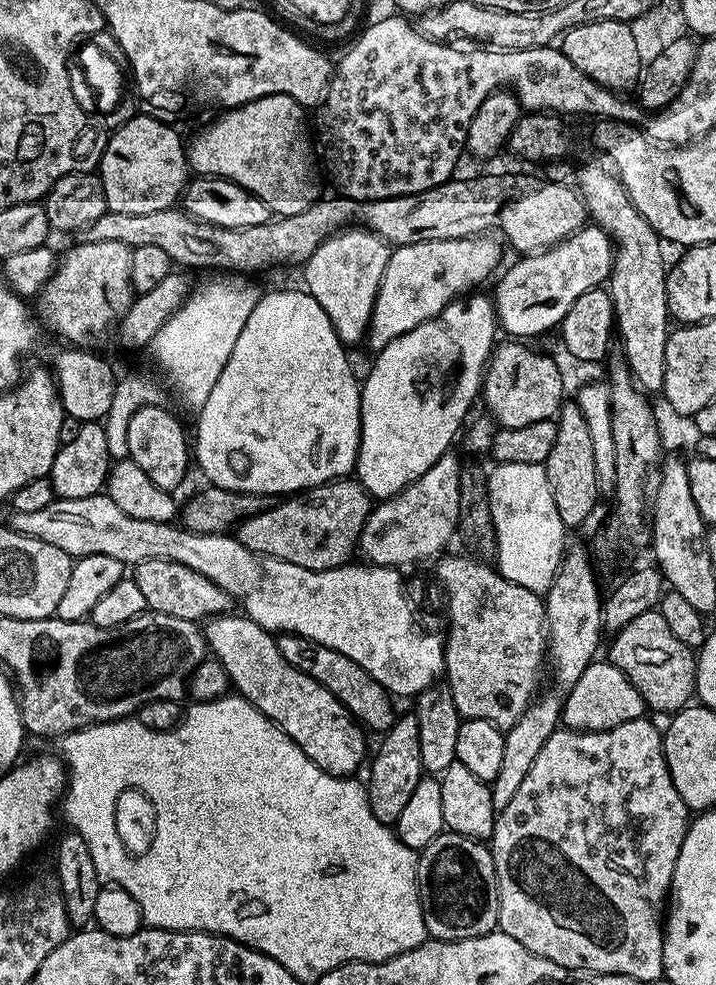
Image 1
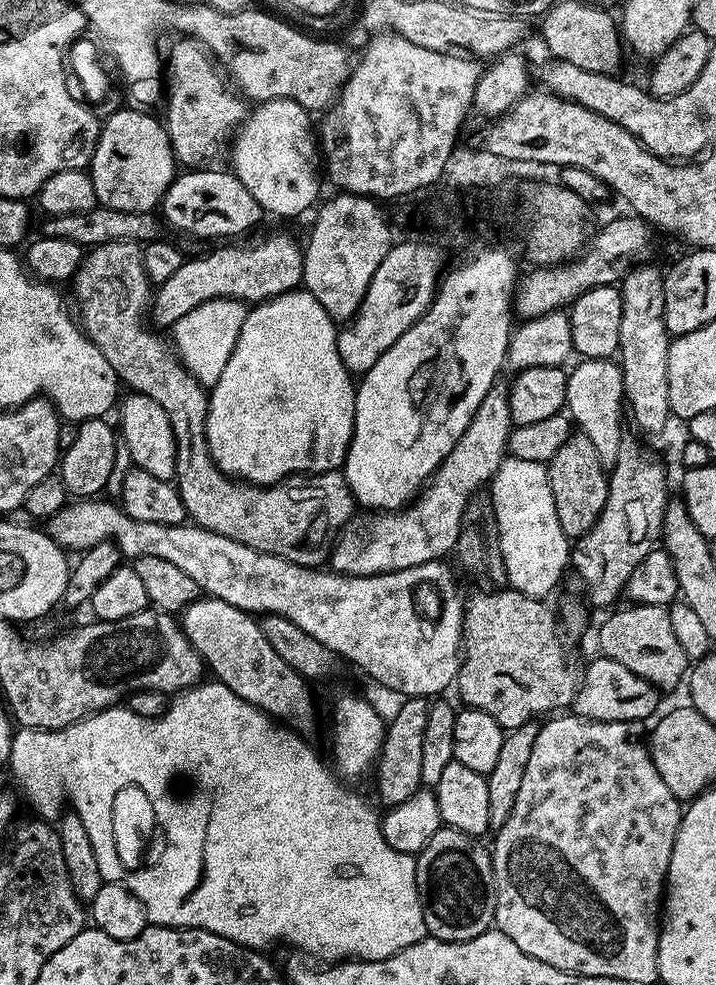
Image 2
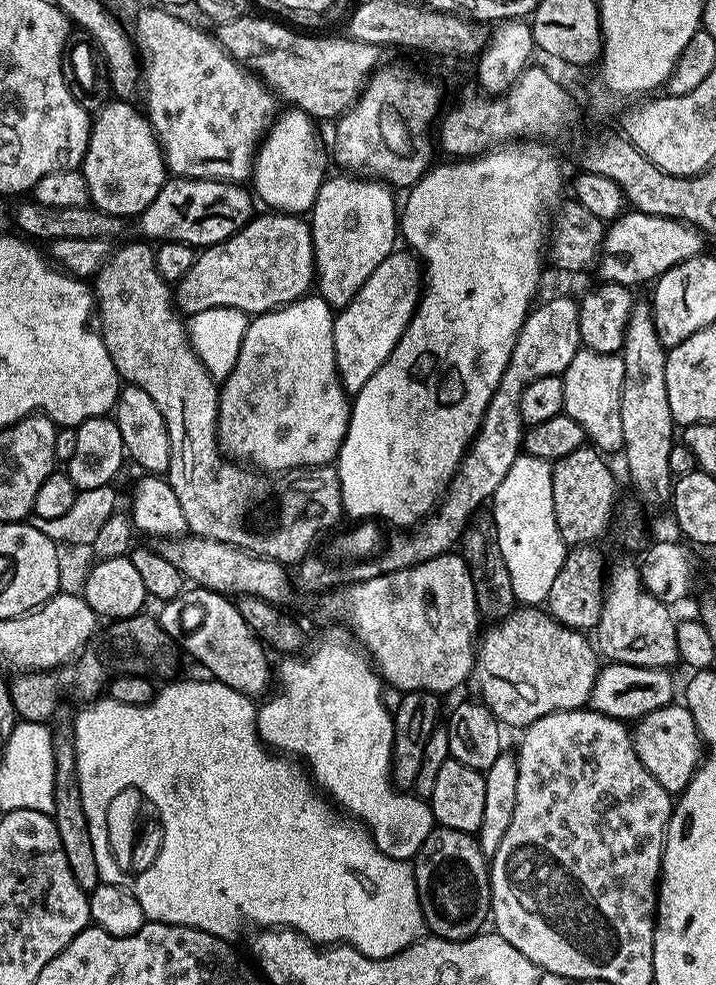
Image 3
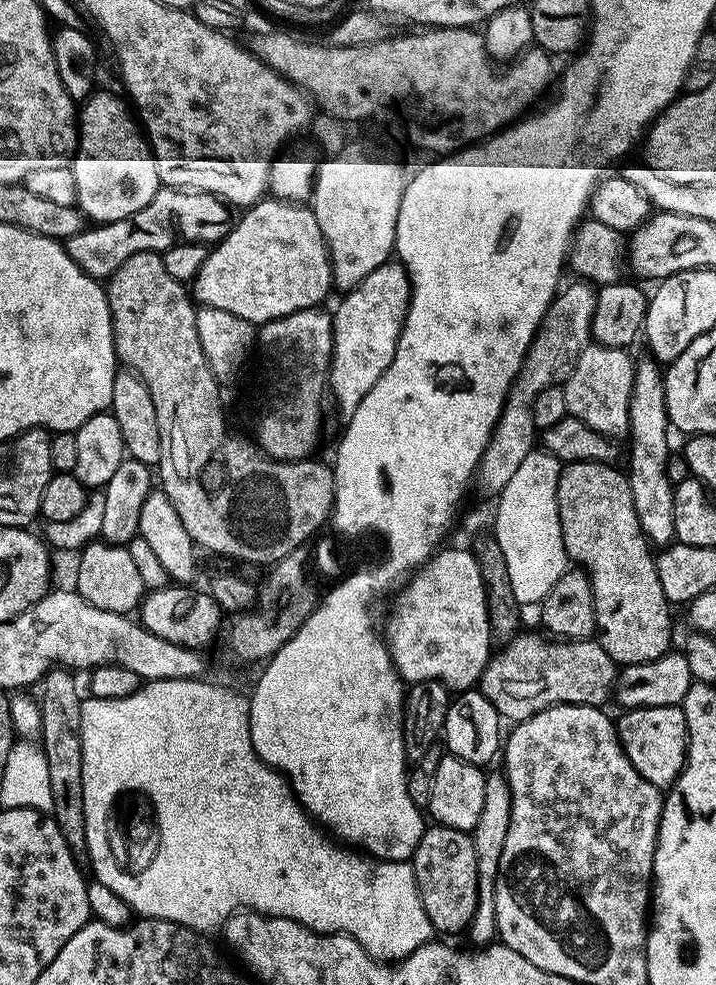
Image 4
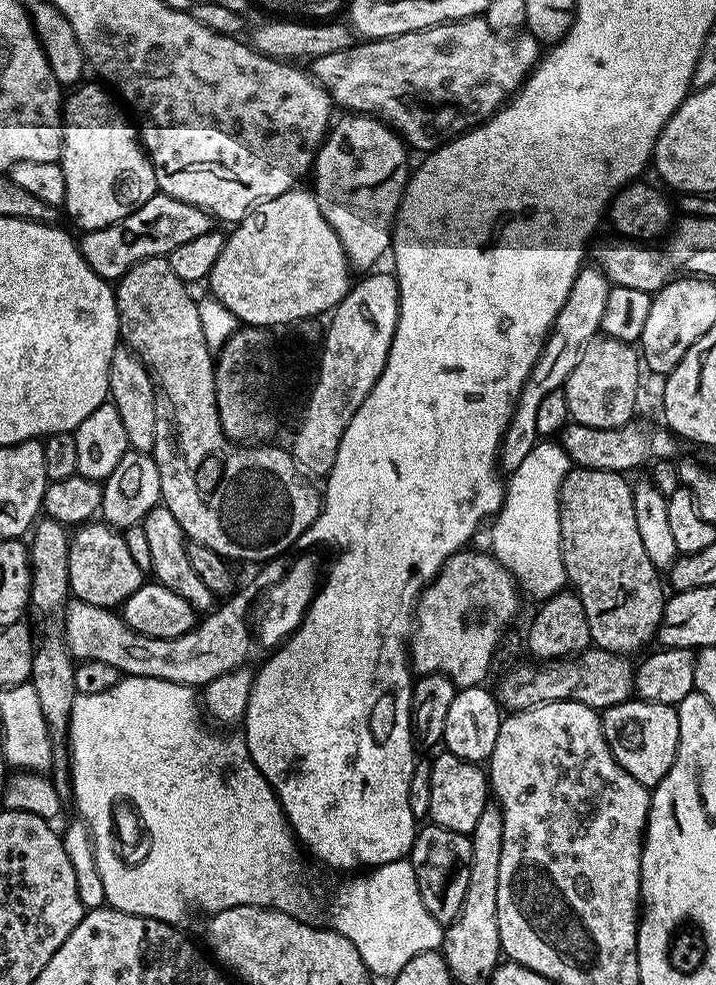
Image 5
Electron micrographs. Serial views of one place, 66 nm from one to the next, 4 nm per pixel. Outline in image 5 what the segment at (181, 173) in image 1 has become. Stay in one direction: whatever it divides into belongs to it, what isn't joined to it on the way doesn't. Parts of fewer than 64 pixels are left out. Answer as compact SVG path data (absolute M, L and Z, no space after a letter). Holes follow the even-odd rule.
M99 83L83 84L73 87L69 91L73 92L69 96L67 93L62 104L64 141L58 161L66 178L66 198L62 208L63 211L68 211L69 218L80 227L81 233L102 230L106 226L122 222L126 214L134 214L134 210L138 210L142 202L150 202L150 198L158 192L152 164L148 161L144 145L140 143L133 121L123 111L120 113L118 109L112 108L113 97L107 87Z

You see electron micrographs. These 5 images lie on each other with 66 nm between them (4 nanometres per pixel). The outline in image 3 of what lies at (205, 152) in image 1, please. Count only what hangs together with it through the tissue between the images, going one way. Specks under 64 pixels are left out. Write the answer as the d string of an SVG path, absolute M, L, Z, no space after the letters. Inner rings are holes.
M288 108L273 121L253 159L252 185L255 195L275 211L299 215L311 211L318 190L327 177L330 154L320 138L319 125L300 109Z

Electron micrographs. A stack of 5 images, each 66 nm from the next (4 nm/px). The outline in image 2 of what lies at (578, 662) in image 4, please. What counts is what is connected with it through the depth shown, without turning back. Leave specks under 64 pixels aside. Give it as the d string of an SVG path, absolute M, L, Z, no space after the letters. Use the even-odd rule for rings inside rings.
M505 586L499 590L478 590L471 597L467 597L464 606L464 639L462 641L462 659L460 661L460 673L456 675L454 685L455 691L460 691L460 696L464 699L463 703L470 708L477 708L486 714L490 714L490 718L494 718L494 722L498 722L501 728L511 730L522 726L523 724L533 723L537 718L547 717L549 714L555 713L557 710L568 710L572 707L572 700L576 697L576 691L580 688L581 669L576 669L574 661L568 657L568 652L564 649L564 644L560 641L561 629L558 627L558 616L555 611L551 612L547 608L543 599L535 596L527 596L516 591L511 586Z

